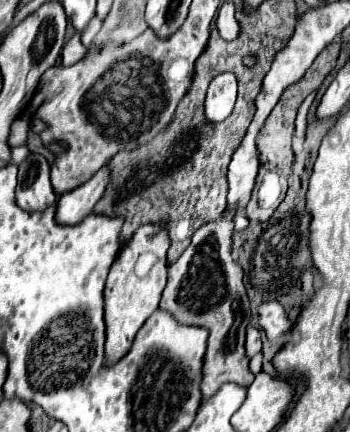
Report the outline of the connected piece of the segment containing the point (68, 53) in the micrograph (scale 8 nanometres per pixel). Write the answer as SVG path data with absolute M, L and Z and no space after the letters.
M75 33L63 47L61 51L61 65L73 65L77 61L81 61L87 53L87 47L81 43L81 35Z

